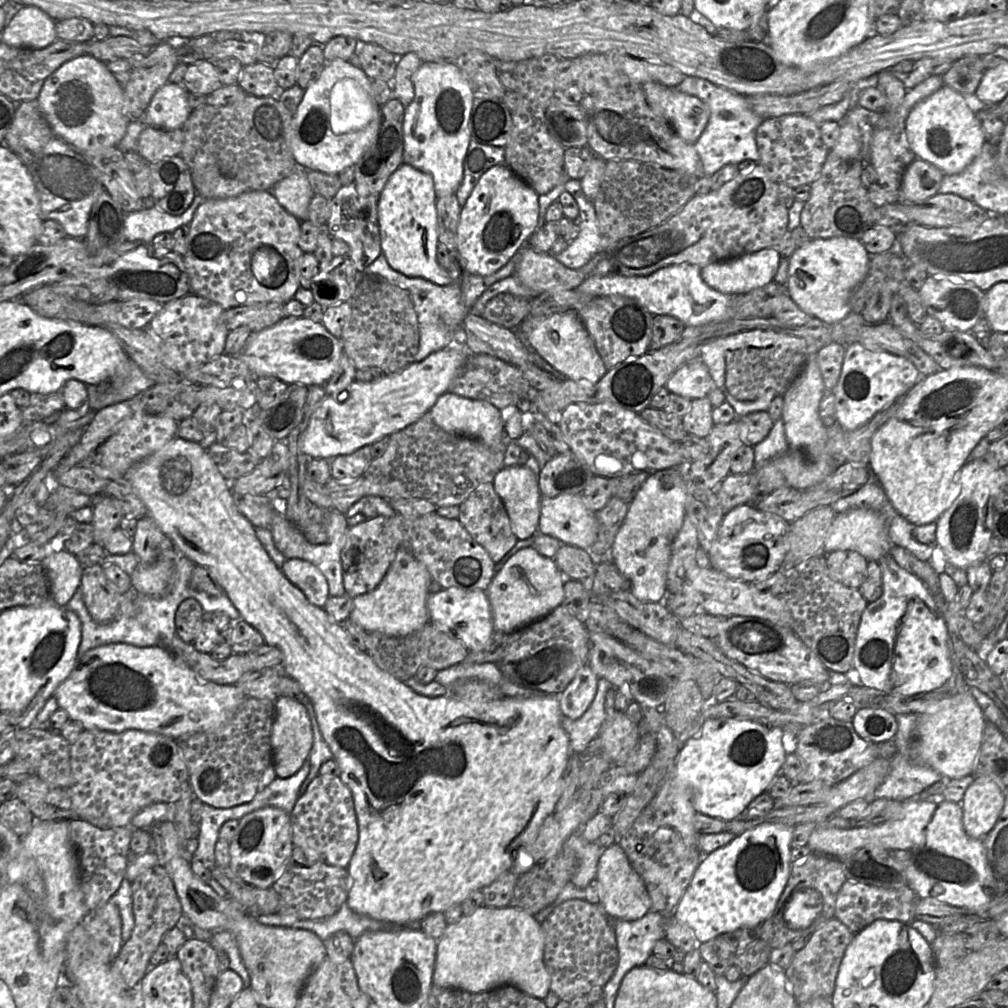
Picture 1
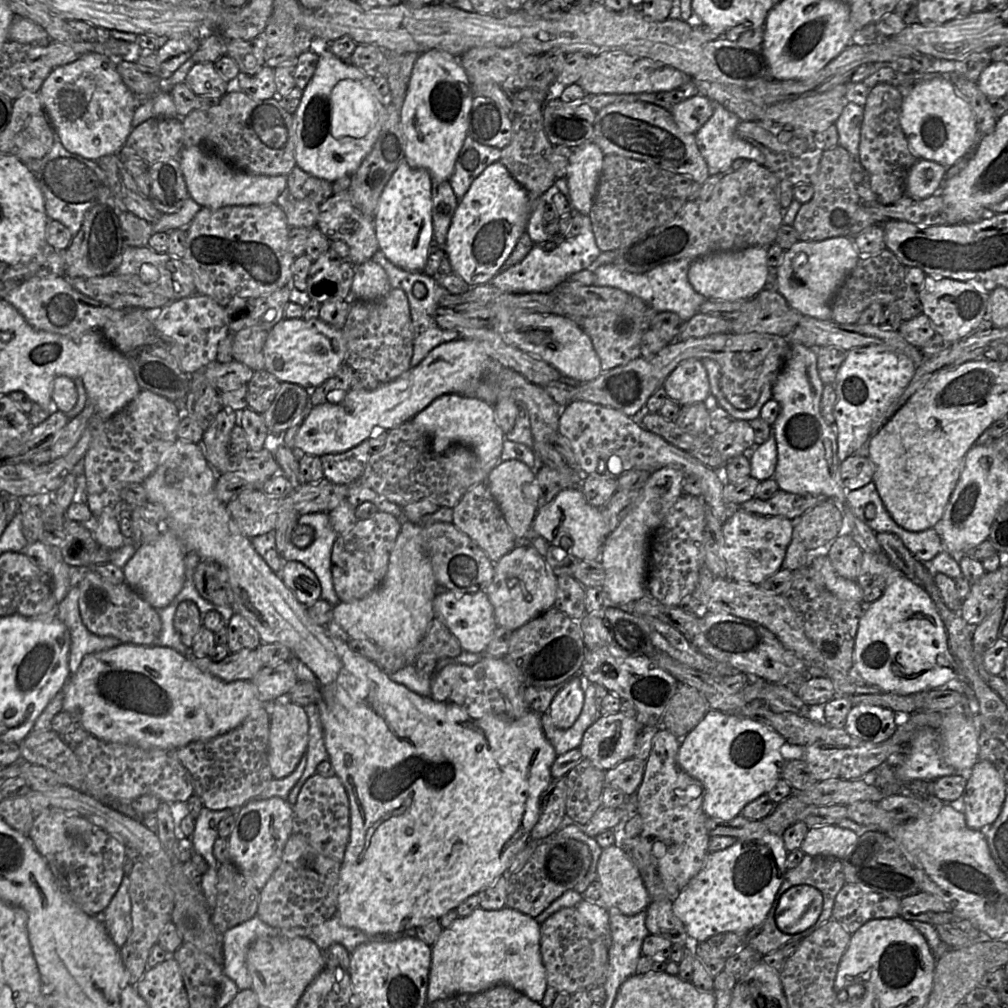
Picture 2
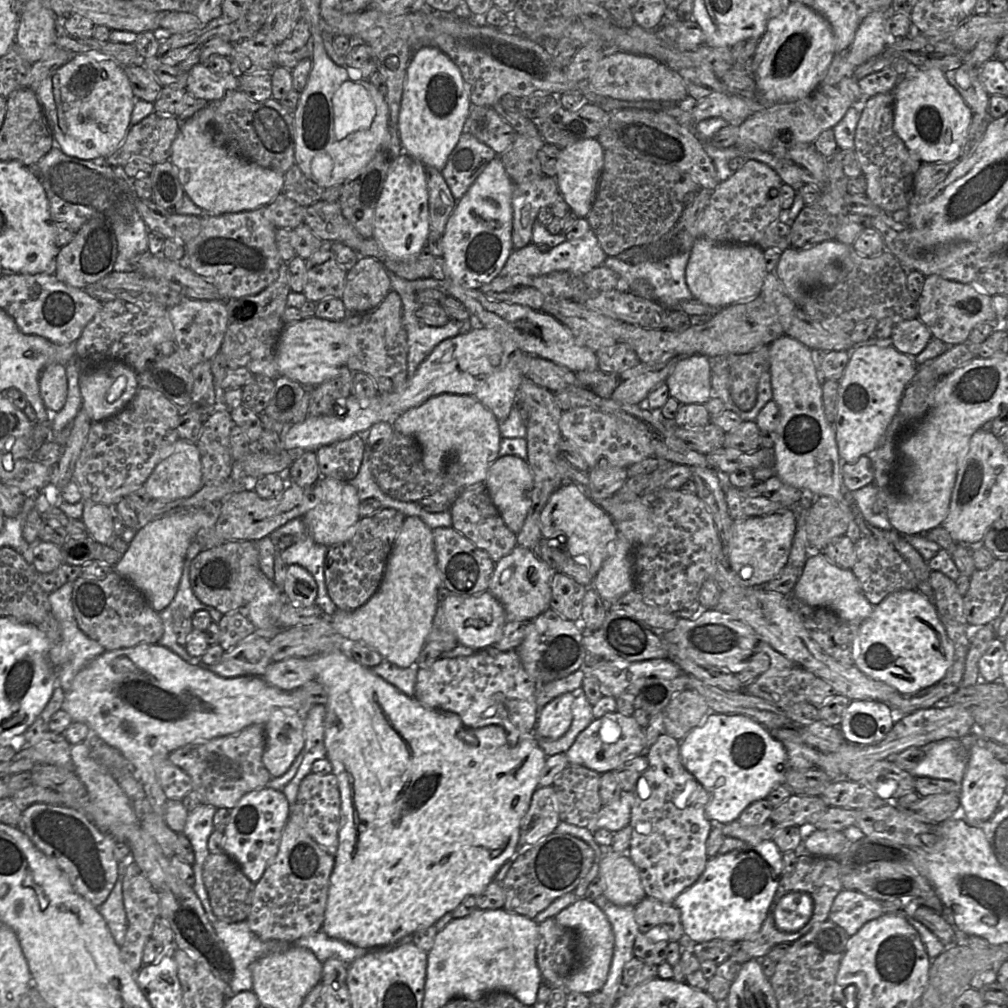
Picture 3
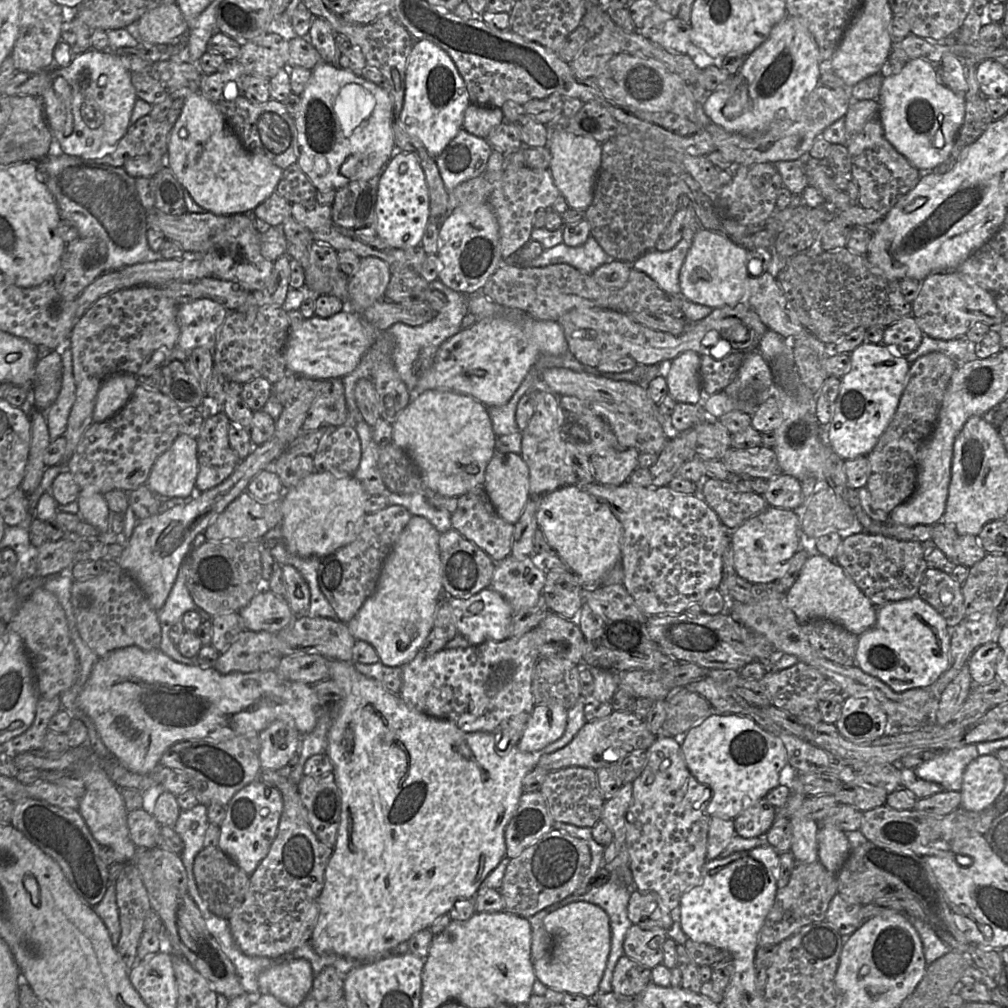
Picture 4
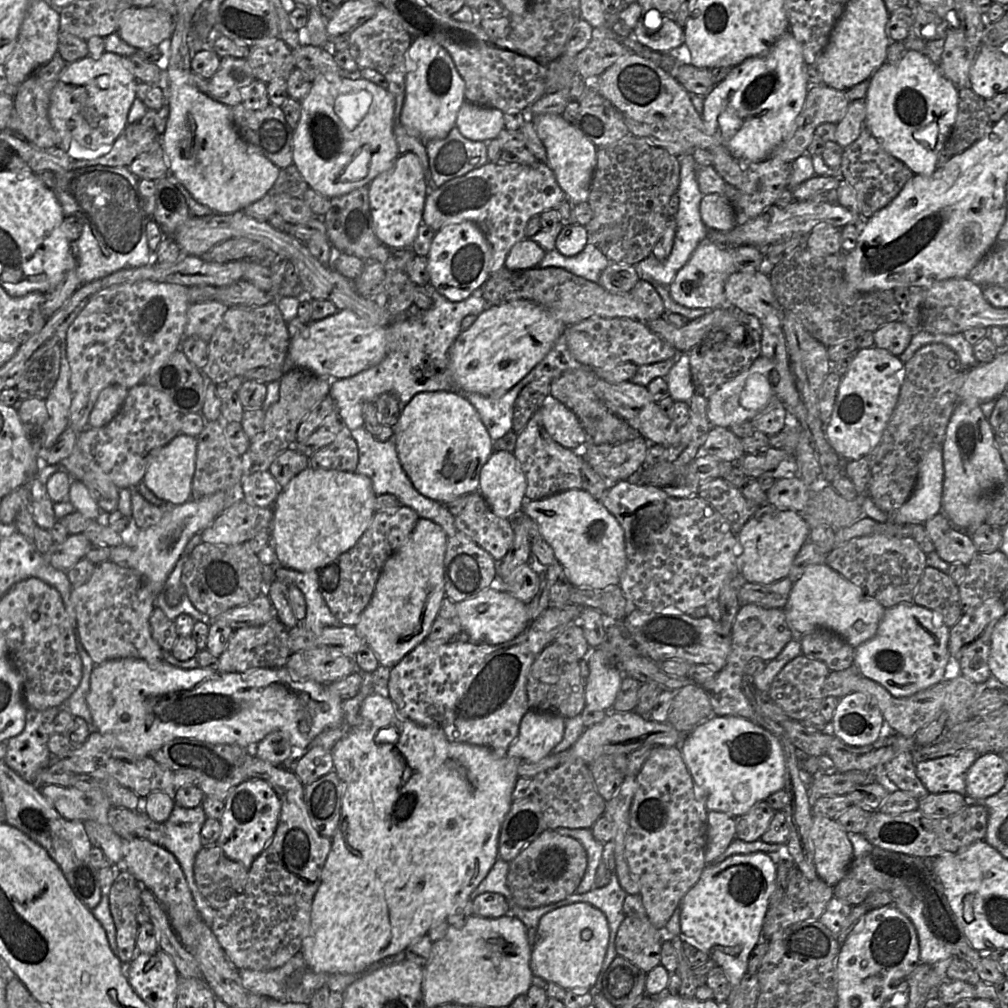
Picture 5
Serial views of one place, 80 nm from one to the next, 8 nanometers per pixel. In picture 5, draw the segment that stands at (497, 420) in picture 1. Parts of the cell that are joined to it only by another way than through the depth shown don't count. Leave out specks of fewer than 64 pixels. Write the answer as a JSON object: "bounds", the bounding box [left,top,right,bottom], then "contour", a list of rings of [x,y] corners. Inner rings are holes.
{"bounds":[393,392,494,504],"contour":[[[461,392],[416,394],[393,428],[400,464],[423,496],[446,504],[479,490],[480,471],[494,451],[494,441],[475,407]]]}

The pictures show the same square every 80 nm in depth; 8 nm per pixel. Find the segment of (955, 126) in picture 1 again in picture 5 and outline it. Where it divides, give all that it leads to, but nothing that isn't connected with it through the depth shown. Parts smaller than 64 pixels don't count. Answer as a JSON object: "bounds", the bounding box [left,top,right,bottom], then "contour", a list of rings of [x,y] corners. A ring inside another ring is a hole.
{"bounds":[865,51,959,176],"contour":[[[906,51],[896,64],[886,62],[869,79],[865,97],[865,127],[880,145],[904,163],[915,175],[929,176],[938,168],[938,159],[946,146],[958,112],[959,90],[924,54]]]}

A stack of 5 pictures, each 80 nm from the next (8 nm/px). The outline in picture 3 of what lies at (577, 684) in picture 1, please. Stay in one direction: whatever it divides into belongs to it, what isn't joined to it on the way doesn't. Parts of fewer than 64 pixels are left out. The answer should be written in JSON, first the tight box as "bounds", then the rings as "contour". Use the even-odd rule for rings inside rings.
{"bounds":[533,692,574,740],"contour":[[[574,692],[561,694],[539,710],[533,735],[538,739],[555,740],[570,728],[573,715]]]}

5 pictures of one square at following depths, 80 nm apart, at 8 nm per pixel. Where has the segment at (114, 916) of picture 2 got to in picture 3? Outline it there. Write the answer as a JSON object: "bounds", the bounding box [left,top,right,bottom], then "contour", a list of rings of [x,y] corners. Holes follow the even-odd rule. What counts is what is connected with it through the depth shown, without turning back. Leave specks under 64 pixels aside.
{"bounds":[97,876,128,947],"contour":[[[118,876],[117,882],[109,897],[97,908],[101,916],[105,919],[112,937],[119,947],[124,943],[128,926],[123,901],[123,879],[124,876]]]}

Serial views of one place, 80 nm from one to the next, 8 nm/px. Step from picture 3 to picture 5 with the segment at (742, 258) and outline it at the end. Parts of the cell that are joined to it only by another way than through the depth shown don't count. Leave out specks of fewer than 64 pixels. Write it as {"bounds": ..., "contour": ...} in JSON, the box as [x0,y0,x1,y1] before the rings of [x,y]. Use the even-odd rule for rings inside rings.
{"bounds":[668,237,736,309],"contour":[[[707,237],[698,244],[668,286],[670,296],[676,303],[688,308],[716,309],[726,306],[724,285],[727,278],[736,271],[731,247],[719,245]]]}

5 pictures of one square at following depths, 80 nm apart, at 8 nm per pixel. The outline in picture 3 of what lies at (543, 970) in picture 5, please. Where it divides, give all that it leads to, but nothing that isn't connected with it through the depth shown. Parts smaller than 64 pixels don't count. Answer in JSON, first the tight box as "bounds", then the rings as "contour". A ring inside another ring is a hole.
{"bounds":[554,897,614,995],"contour":[[[582,897],[559,912],[554,919],[577,935],[577,962],[563,990],[586,995],[600,991],[607,979],[614,949],[614,934],[608,918],[593,900]]]}

